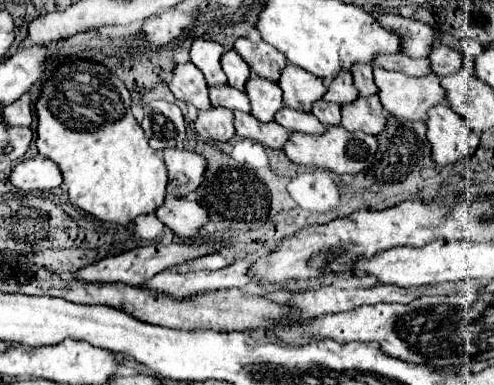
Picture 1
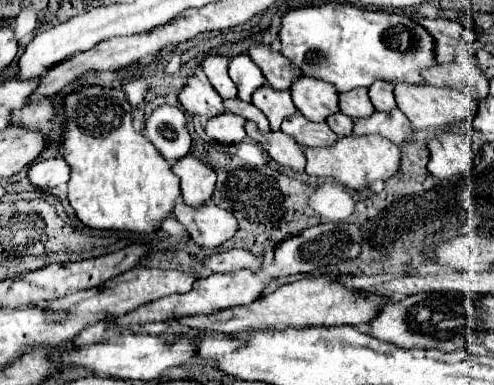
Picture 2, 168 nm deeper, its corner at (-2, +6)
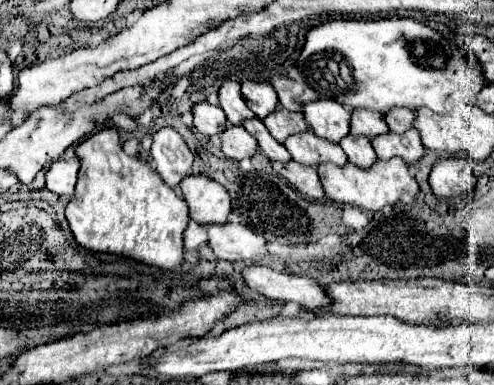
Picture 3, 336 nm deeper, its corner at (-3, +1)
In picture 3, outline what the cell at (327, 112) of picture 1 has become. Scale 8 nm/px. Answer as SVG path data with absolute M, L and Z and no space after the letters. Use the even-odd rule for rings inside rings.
M348 134L340 146L344 148L346 156L348 156L348 162L360 166L360 168L370 168L374 162L376 162L376 152L372 150L372 144L368 138L364 136L352 136Z

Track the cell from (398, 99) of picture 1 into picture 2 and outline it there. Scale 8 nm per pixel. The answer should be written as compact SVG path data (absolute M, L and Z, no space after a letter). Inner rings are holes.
M395 83L395 101L397 101L397 107L411 121L413 129L445 129L453 121L471 121L477 113L475 99L465 97L461 91L449 89L449 87Z

